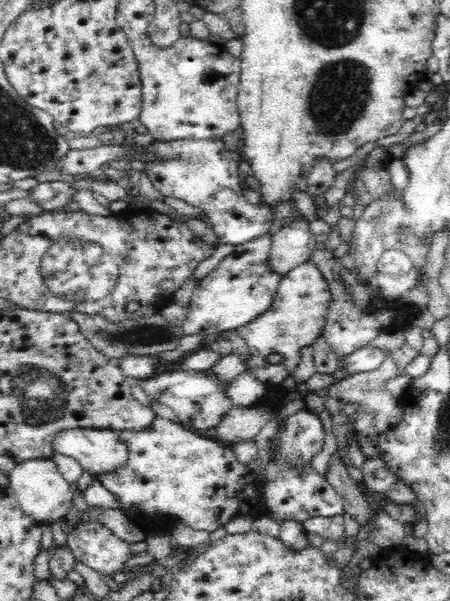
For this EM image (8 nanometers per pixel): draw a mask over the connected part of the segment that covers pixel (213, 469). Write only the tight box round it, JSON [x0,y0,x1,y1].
[95,408,344,534]

